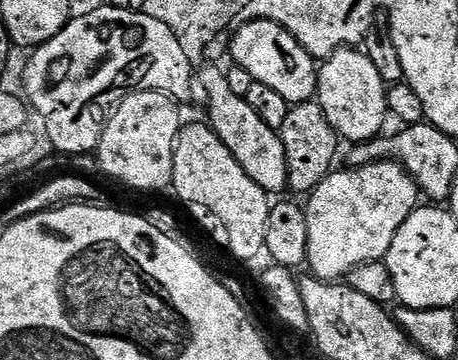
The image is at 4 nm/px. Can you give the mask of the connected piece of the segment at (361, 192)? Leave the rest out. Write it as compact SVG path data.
M388 161L339 170L326 175L305 203L309 221L306 266L320 281L339 281L361 265L386 260L397 229L421 203L419 187L399 163Z

